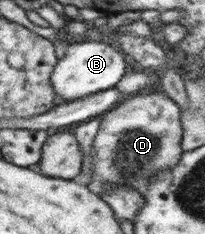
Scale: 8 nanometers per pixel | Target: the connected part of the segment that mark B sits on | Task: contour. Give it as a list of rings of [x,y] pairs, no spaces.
[[[77,42],[69,44],[63,58],[58,59],[52,72],[52,89],[64,102],[72,102],[96,92],[115,88],[126,74],[126,62],[122,52],[101,42]]]

